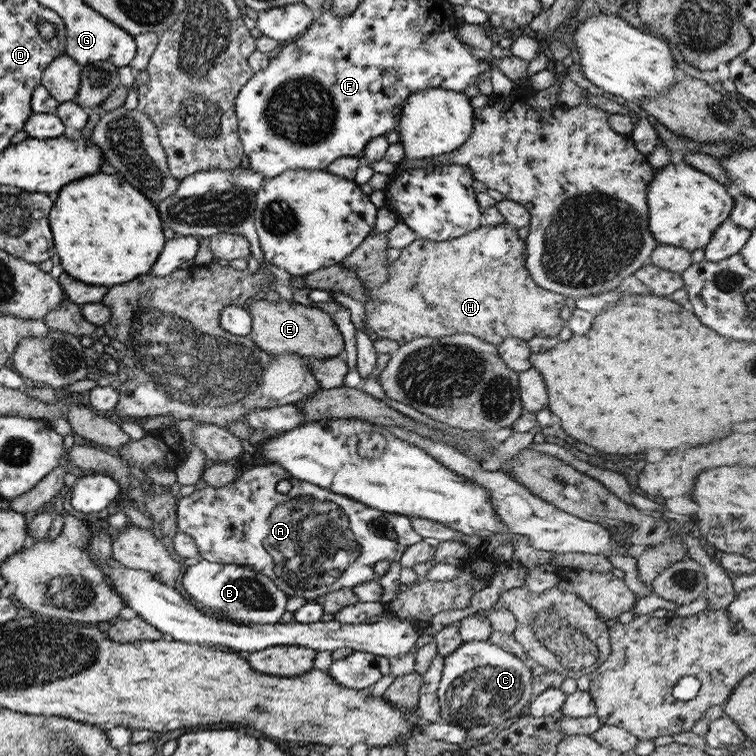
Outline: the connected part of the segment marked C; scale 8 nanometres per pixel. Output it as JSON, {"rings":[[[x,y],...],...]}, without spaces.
{"rings":[[[463,641],[463,644],[459,645],[453,652],[442,657],[442,663],[437,702],[439,703],[439,716],[447,724],[465,729],[473,728],[473,726],[487,726],[487,724],[499,727],[508,718],[514,720],[515,717],[519,716],[523,708],[527,707],[527,704],[535,697],[531,686],[533,666],[528,667],[514,654],[509,654],[488,641]]]}

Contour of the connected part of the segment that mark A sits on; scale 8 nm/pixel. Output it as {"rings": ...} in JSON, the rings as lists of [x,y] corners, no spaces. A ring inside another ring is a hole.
{"rings":[[[263,464],[255,465],[254,467],[247,469],[240,473],[238,479],[233,479],[229,484],[219,488],[203,487],[202,489],[195,489],[190,495],[183,496],[177,502],[176,508],[176,528],[177,532],[181,532],[186,536],[189,536],[196,546],[199,556],[203,560],[207,560],[209,563],[218,564],[235,564],[243,567],[248,567],[255,573],[260,573],[271,579],[271,582],[275,586],[284,592],[288,597],[299,596],[304,598],[307,602],[313,601],[318,596],[333,592],[334,590],[341,588],[353,588],[357,584],[363,584],[364,582],[371,582],[374,580],[377,584],[383,585],[383,595],[381,595],[380,603],[385,606],[387,602],[399,592],[401,589],[401,583],[399,582],[400,572],[400,558],[403,551],[413,544],[417,544],[422,541],[421,536],[418,536],[410,526],[410,518],[399,514],[390,514],[389,512],[380,512],[379,510],[368,508],[367,505],[360,504],[355,500],[349,499],[346,496],[329,492],[324,488],[319,488],[315,484],[309,484],[307,481],[297,480],[289,476],[280,466],[276,464]],[[279,480],[289,480],[291,483],[291,489],[286,494],[279,494],[275,491],[274,486]],[[385,560],[389,563],[389,570],[384,576],[375,576],[373,572],[373,566],[376,562]]]}

